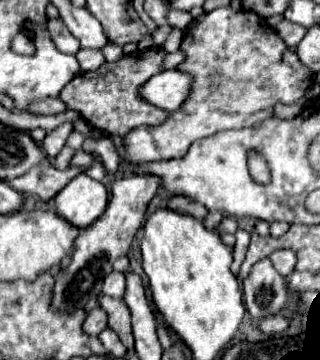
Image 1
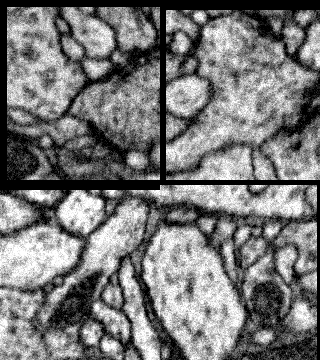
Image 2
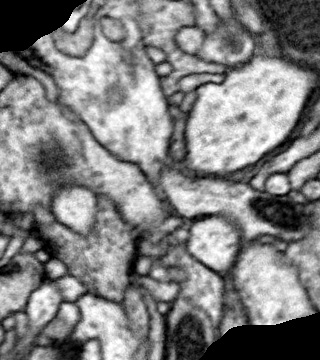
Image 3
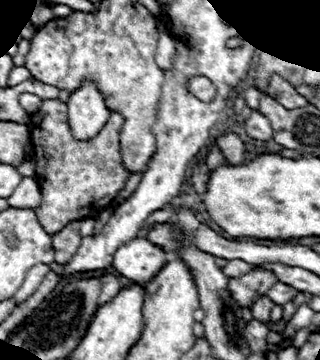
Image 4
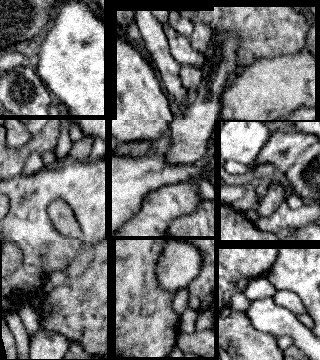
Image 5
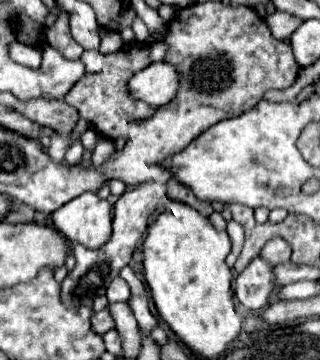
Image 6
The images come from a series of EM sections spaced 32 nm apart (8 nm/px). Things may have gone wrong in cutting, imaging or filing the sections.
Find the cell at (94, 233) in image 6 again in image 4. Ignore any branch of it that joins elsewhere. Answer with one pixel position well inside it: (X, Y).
(140, 259)

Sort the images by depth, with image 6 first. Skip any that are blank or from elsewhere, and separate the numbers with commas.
6, 3, 1, 5, 2, 4

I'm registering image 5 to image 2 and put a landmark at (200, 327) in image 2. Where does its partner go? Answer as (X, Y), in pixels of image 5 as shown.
(86, 48)

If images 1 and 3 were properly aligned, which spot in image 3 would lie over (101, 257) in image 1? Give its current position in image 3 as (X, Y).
(258, 205)

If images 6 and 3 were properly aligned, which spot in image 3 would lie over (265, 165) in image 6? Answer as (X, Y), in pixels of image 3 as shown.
(115, 83)

